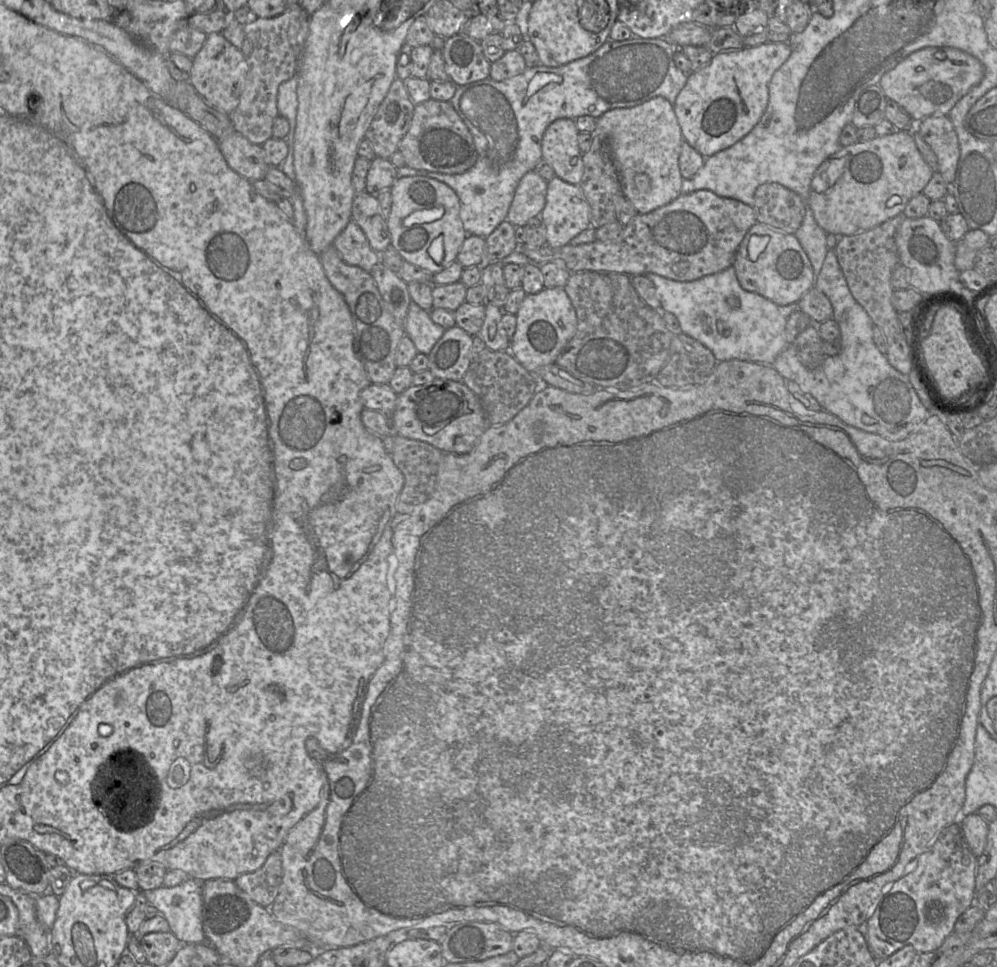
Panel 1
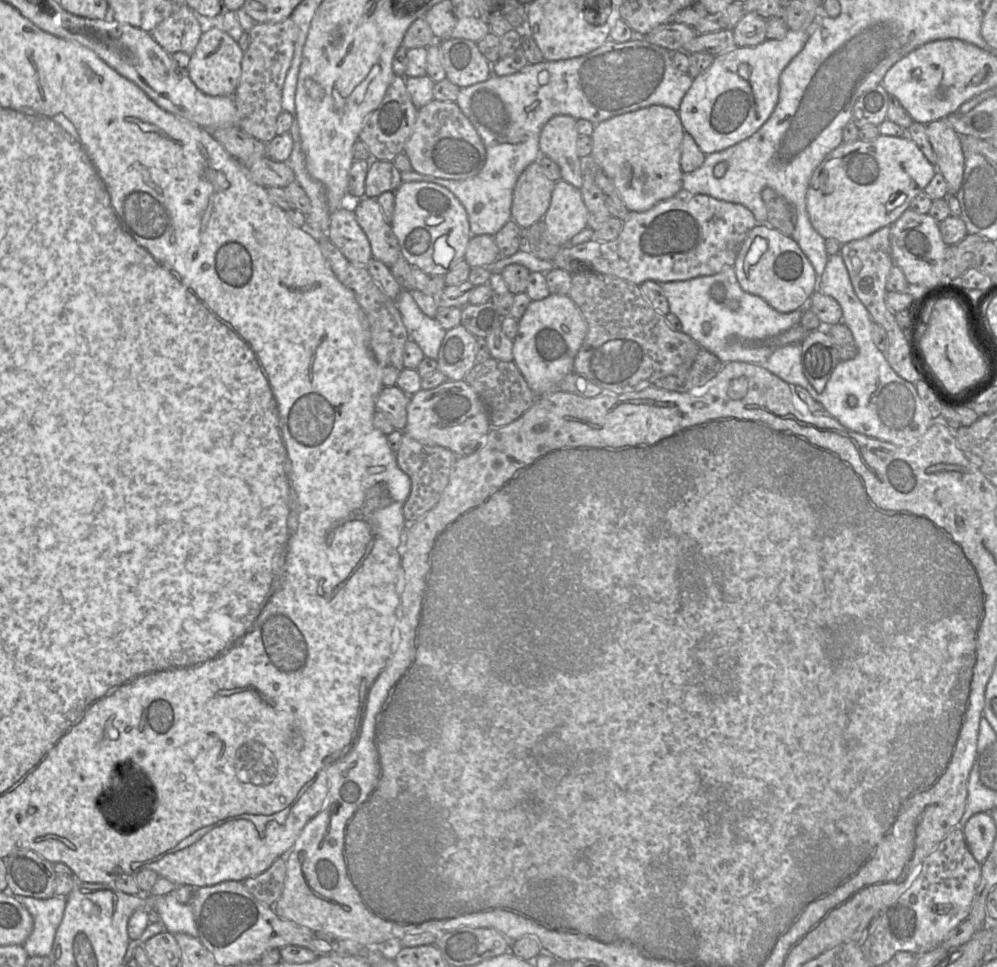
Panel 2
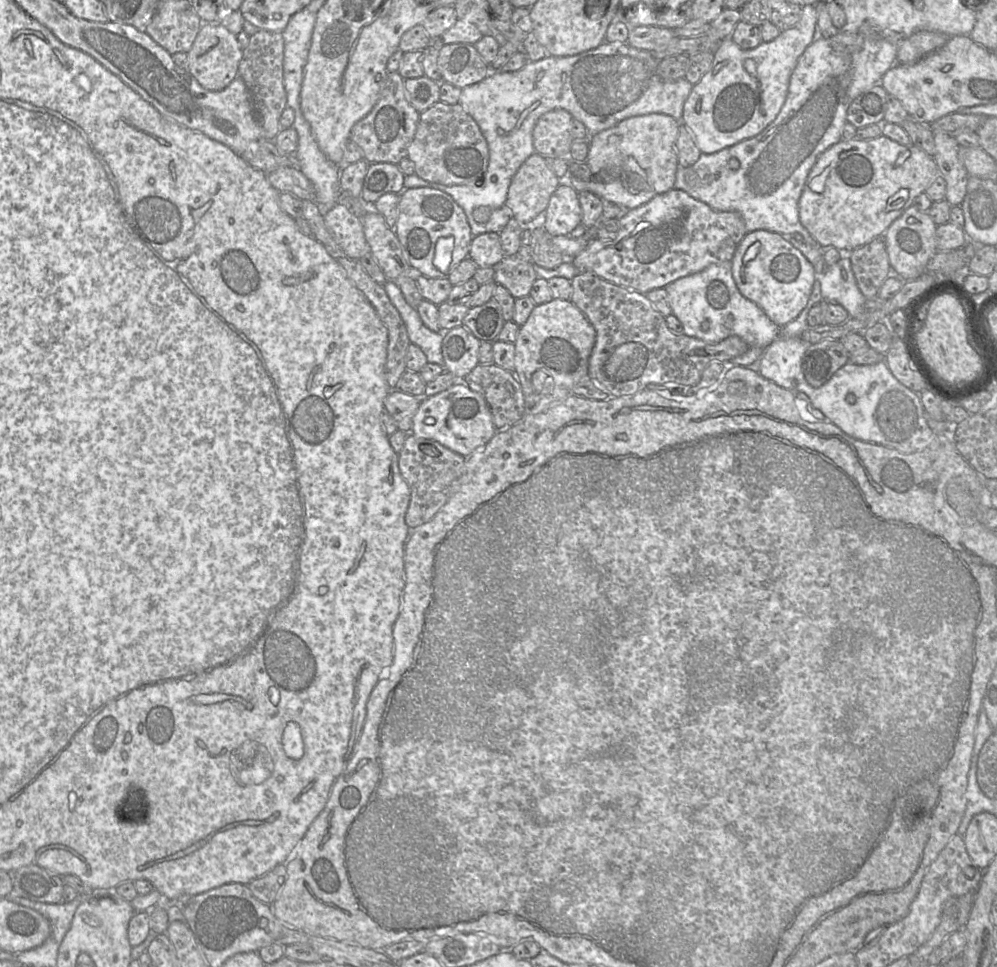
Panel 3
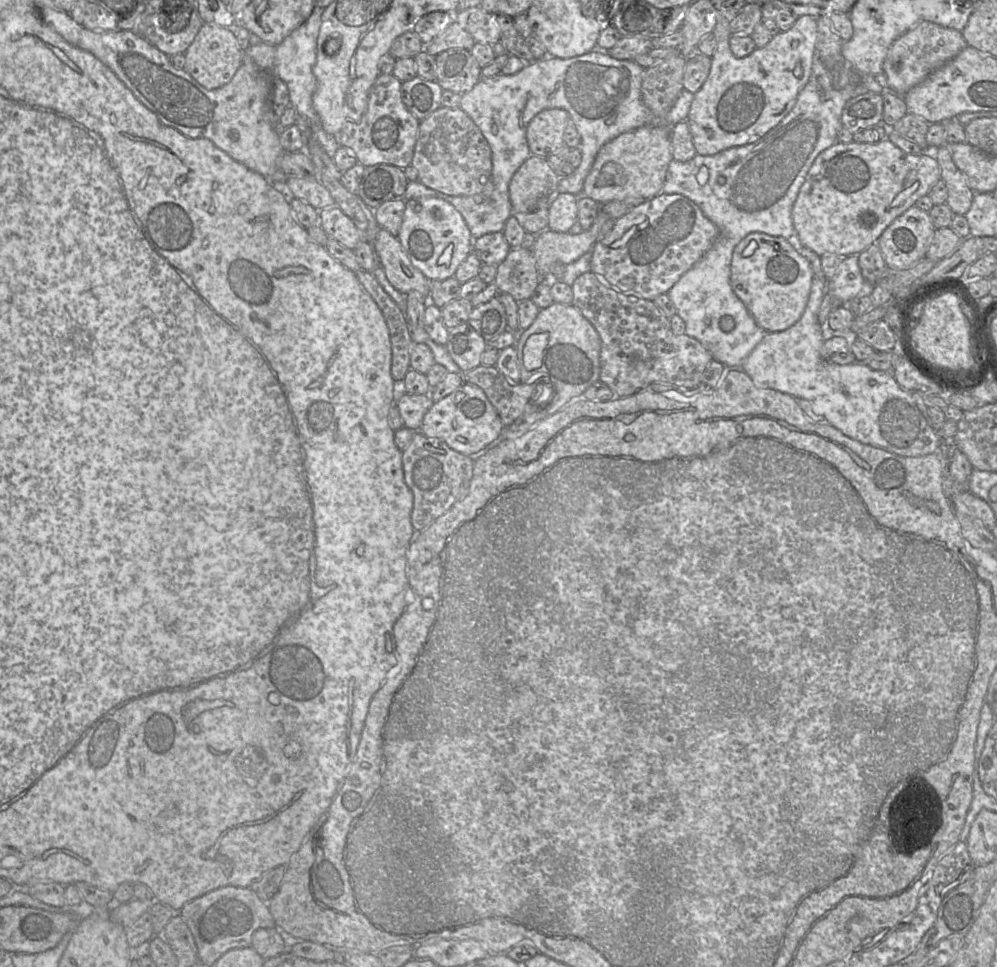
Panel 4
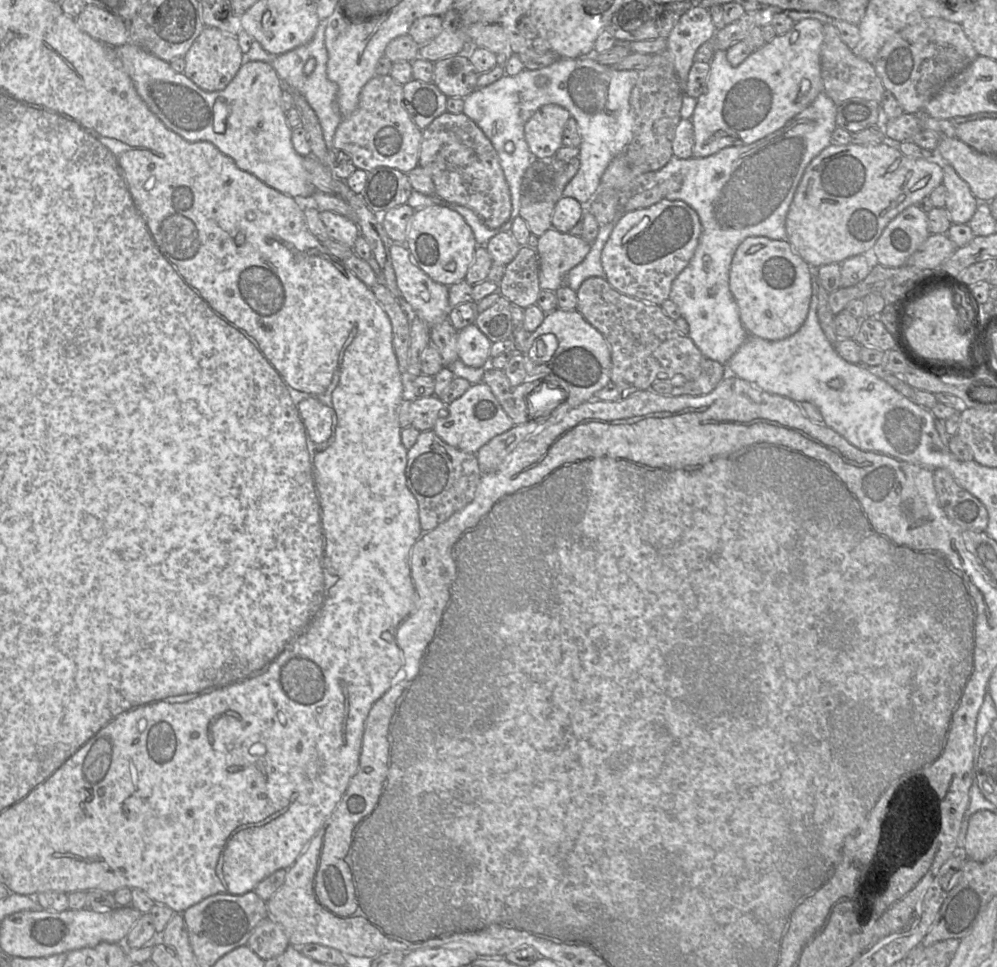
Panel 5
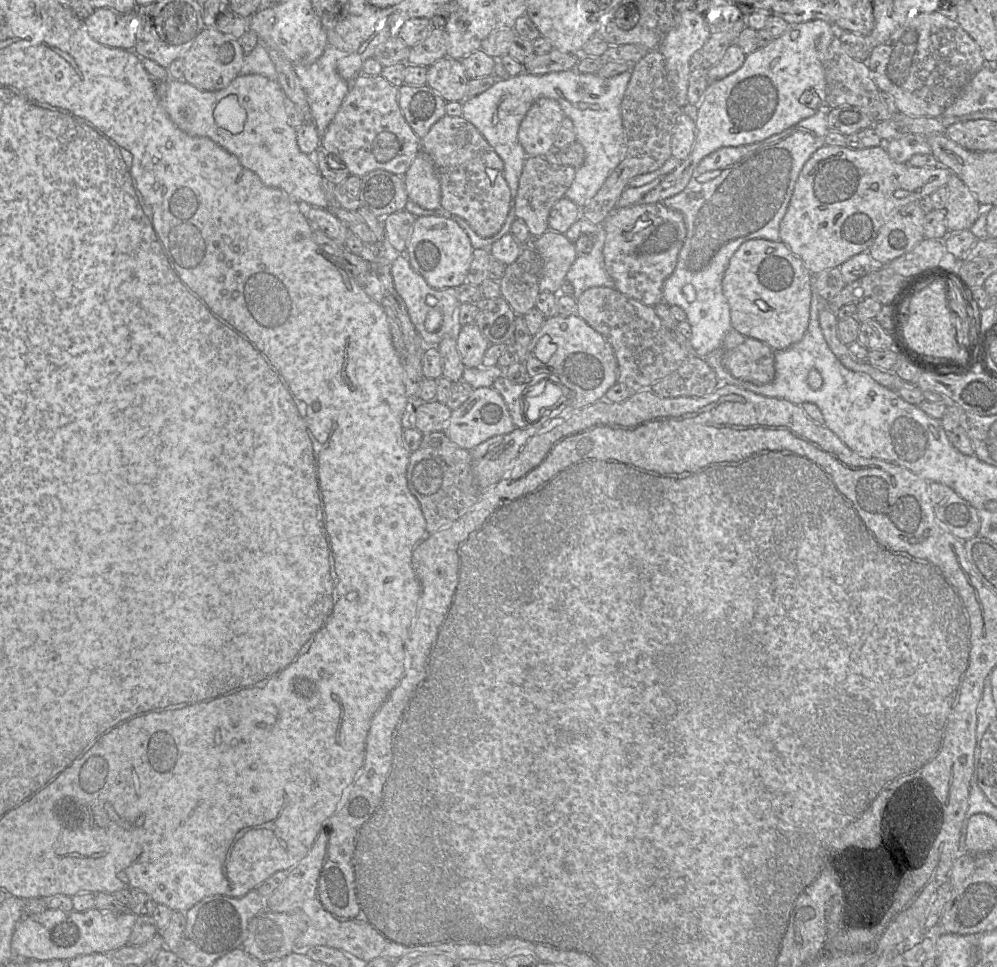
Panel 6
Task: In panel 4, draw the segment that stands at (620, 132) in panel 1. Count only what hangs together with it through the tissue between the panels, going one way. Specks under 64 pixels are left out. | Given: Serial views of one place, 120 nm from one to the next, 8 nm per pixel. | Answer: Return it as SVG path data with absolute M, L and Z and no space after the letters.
M666 124L642 126L603 145L585 179L582 195L602 205L615 200L650 199L662 193L668 166L673 159L671 127Z

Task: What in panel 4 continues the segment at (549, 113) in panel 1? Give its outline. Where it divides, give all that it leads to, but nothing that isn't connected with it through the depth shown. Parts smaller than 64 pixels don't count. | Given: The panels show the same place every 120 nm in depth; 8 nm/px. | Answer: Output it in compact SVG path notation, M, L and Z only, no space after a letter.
M592 50L581 56L562 59L548 56L545 59L535 60L526 63L525 67L513 75L498 75L481 79L468 92L462 94L460 108L473 120L488 141L492 152L492 177L494 191L490 198L483 196L451 196L434 190L422 184L420 181L409 181L404 199L417 199L422 197L435 197L451 203L463 216L473 241L479 237L494 233L503 232L507 220L513 214L510 202L509 185L515 172L532 155L526 138L526 129L530 121L542 110L559 108L568 112L571 120L574 121L580 135L579 148L581 151L581 163L570 176L559 179L557 192L571 193L576 196L582 195L583 186L595 158L607 142L616 138L622 133L635 130L646 125L666 124L673 126L679 122L686 121L694 94L683 89L675 104L665 117L665 123L657 121L651 111L644 105L641 95L641 84L644 68L634 60L618 60L613 58L607 51Z

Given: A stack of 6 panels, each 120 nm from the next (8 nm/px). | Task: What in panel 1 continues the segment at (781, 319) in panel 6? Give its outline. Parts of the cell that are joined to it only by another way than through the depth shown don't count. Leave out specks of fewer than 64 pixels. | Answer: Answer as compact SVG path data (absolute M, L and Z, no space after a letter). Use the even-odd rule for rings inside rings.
M755 223L746 233L736 252L733 268L741 287L749 292L757 293L777 305L789 305L798 303L802 296L814 287L815 275L813 268L805 251L801 247L796 236L770 228L761 223ZM748 244L756 244L760 247L761 253L756 261L751 261L748 256Z

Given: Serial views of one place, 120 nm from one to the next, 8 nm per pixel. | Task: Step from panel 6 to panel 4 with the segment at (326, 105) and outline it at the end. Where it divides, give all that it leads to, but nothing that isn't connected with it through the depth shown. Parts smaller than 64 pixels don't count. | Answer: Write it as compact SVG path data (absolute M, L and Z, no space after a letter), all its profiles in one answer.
M315 6L309 18L298 28L293 30L279 45L275 51L275 74L282 79L289 90L290 103L298 114L297 125L308 136L317 140L329 157L333 158L340 144L337 136L328 134L313 107L313 94L317 88L317 79L313 74L316 63L317 39L322 22L324 8Z

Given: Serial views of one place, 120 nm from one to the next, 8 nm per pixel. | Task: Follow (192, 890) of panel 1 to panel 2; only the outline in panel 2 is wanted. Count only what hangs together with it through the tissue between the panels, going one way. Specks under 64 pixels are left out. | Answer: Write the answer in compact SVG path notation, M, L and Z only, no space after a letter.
M173 894L150 897L153 898L153 909L160 915L164 930L172 934L185 933L198 938L198 930L190 904L179 903Z

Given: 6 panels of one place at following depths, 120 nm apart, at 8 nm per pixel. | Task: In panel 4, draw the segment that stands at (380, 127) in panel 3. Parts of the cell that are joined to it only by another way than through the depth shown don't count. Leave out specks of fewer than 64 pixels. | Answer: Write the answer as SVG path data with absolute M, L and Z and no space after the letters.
M380 74L369 91L368 106L359 122L347 122L337 140L351 148L363 166L387 164L405 169L412 163L420 121L402 100L402 82L391 74Z

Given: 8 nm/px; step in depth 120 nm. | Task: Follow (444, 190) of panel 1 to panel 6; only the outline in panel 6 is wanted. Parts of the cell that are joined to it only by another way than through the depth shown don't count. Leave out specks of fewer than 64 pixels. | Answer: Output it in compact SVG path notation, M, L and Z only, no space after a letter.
M441 216L417 217L408 239L406 256L434 289L457 288L467 280L474 248L466 232L452 219Z

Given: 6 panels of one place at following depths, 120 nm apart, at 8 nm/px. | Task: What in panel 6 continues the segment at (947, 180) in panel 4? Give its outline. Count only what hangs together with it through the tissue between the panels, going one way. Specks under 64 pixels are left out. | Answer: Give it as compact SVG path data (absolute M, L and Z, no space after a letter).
M955 174L950 175L945 187L948 192L945 207L948 233L970 230L979 217L980 203Z

